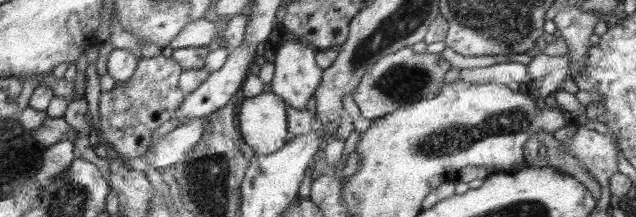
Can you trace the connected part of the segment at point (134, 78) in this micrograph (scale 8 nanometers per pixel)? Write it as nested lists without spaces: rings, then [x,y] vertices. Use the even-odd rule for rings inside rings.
[[[163,54],[139,58],[134,74],[99,97],[99,119],[102,136],[125,157],[143,157],[147,153],[151,135],[157,127],[169,121],[174,111],[182,105],[186,94],[179,88],[182,65]]]

